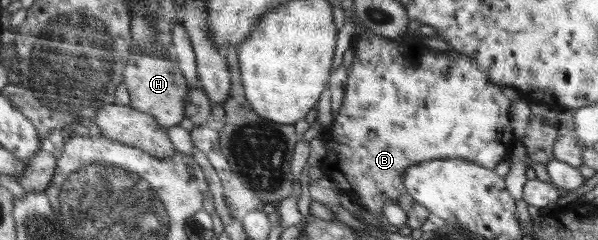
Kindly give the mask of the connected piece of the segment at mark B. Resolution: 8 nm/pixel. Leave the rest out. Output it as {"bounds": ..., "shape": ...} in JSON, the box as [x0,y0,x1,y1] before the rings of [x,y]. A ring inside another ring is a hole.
{"bounds":[322,29,517,223],"shape":[[[362,29],[359,31],[359,35],[355,36],[353,41],[353,63],[351,63],[351,66],[347,70],[348,81],[344,90],[343,103],[337,117],[335,117],[333,123],[327,128],[325,134],[322,135],[322,138],[325,139],[327,149],[322,164],[322,168],[326,172],[326,178],[329,178],[332,183],[335,183],[355,204],[363,206],[366,209],[365,214],[373,218],[375,223],[382,220],[381,211],[384,206],[397,202],[397,198],[406,193],[403,178],[408,166],[418,165],[423,161],[432,161],[435,159],[463,159],[493,169],[494,166],[497,166],[498,162],[508,158],[510,149],[517,141],[510,121],[510,106],[512,102],[501,91],[502,86],[493,84],[490,78],[484,72],[481,72],[475,63],[473,64],[471,58],[461,56],[457,52],[439,52],[435,56],[437,62],[421,62],[419,60],[417,68],[413,68],[413,74],[411,74],[411,70],[405,68],[405,60],[397,60],[395,58],[395,50],[397,48],[393,48],[393,46],[397,46],[397,40],[379,34],[373,34],[368,29]]]}

